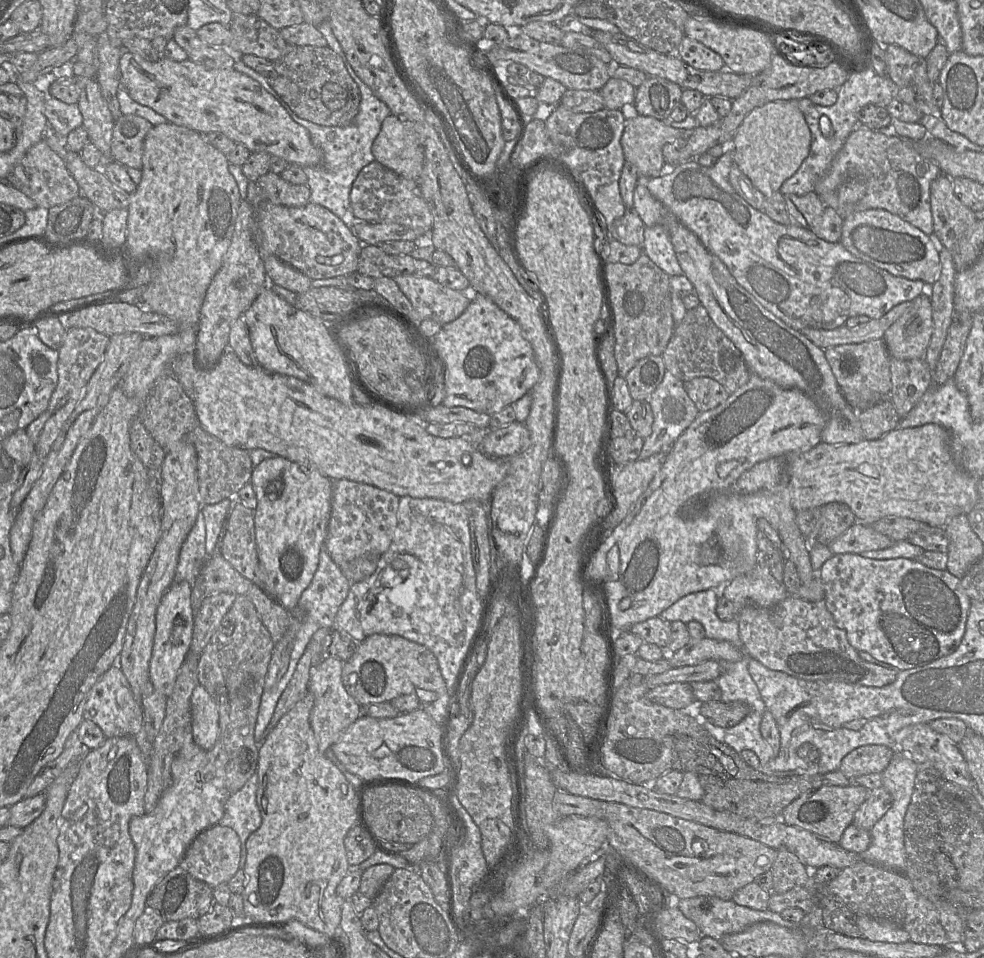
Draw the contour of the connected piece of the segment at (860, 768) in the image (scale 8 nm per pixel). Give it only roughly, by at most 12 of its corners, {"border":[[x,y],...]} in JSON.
{"border":[[884,745],[861,746],[843,758],[850,780],[882,773],[895,753]]}

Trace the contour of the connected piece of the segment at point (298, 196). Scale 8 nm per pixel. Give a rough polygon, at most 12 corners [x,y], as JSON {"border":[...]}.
{"border":[[268,172],[248,185],[247,201],[286,207],[310,203],[307,185]]}

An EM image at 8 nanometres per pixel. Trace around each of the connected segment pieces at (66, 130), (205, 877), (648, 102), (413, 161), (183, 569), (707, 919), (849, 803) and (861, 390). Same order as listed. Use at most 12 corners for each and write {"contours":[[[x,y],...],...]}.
{"contours":[[[46,95],[44,115],[63,138],[83,124],[77,103]],[[230,827],[200,832],[179,864],[215,888],[240,867],[241,841]],[[659,77],[636,88],[639,115],[668,119],[683,88]],[[390,114],[372,144],[375,161],[418,181],[424,146]],[[202,511],[182,544],[174,582],[195,584],[208,558]],[[700,896],[677,908],[702,934],[721,940],[759,922],[798,928],[771,910]],[[855,783],[812,788],[780,814],[839,844],[870,791]],[[883,338],[830,347],[846,401],[863,411],[890,399]]]}

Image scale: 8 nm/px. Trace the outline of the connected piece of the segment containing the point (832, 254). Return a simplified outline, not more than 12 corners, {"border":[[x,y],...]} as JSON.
{"border":[[728,149],[639,178],[785,324],[923,293],[729,182]]}

